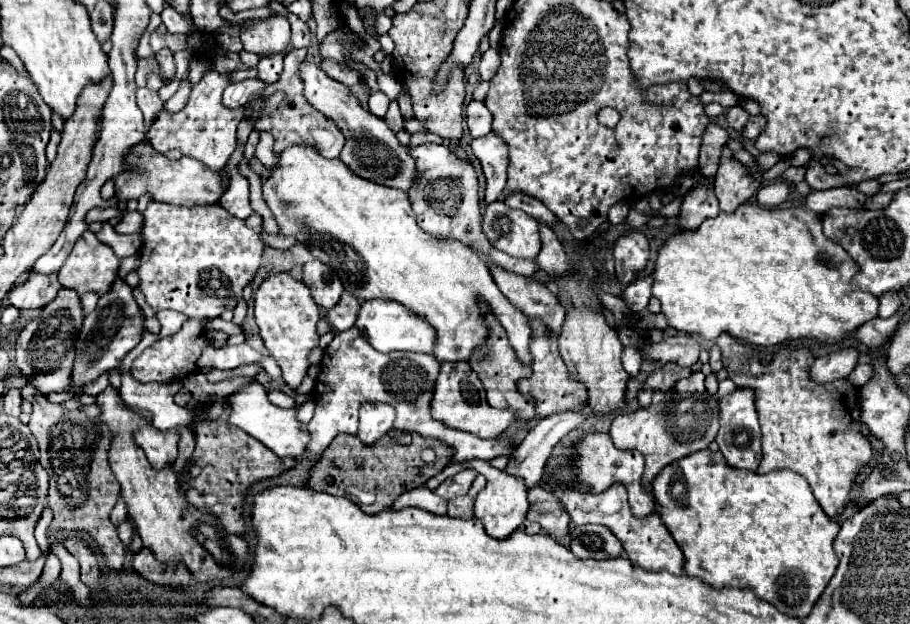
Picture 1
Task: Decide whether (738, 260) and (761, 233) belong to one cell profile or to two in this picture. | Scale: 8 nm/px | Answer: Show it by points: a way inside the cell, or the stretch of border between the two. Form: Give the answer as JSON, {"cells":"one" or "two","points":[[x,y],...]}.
{"cells":"one","points":[[751,247]]}

